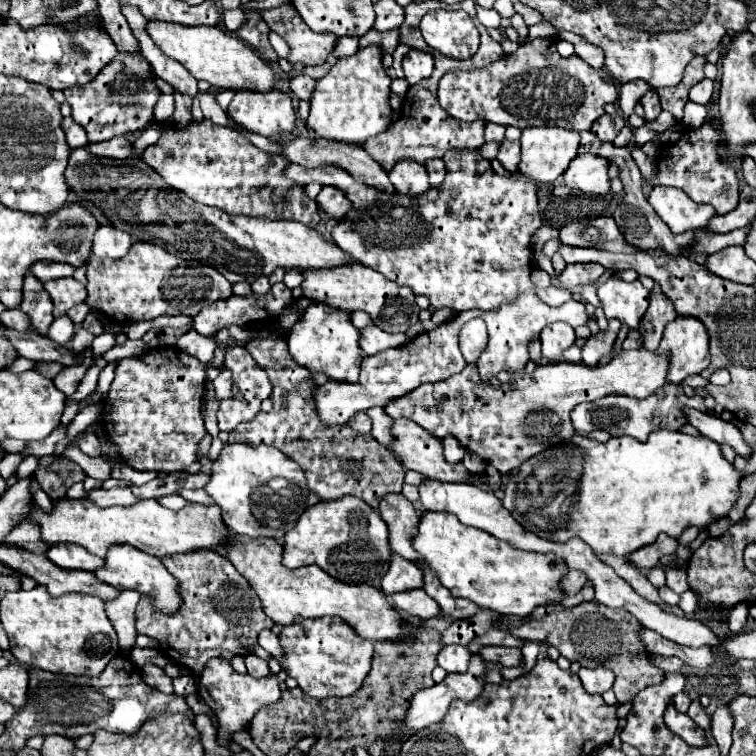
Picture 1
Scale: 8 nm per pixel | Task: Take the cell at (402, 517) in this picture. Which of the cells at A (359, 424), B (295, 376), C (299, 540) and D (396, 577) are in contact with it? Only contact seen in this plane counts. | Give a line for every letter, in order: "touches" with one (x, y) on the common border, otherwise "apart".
A: apart
B: touches (385, 495)
C: touches (387, 529)
D: touches (403, 557)

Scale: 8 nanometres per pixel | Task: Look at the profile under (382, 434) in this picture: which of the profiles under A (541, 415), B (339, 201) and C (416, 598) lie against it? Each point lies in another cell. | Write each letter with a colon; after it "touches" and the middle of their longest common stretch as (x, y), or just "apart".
A: touches (387, 413)
B: apart
C: apart

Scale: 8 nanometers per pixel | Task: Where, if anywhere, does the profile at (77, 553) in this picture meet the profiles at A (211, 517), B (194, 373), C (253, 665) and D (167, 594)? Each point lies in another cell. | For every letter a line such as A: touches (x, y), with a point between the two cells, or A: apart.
A: touches (79, 546)
B: apart
C: apart
D: touches (100, 567)

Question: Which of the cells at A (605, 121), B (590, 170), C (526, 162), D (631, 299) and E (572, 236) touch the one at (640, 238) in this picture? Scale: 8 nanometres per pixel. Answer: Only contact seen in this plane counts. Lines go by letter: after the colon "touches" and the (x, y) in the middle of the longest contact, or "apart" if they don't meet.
A: touches (600, 139)
B: touches (595, 154)
C: touches (579, 142)
D: apart
E: touches (622, 233)

